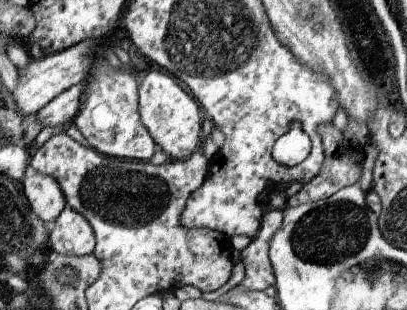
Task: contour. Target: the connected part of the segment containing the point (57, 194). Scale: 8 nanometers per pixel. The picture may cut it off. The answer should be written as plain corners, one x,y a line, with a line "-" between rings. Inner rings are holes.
31,169
22,183
30,210
44,223
53,224
67,206
59,183
52,176

